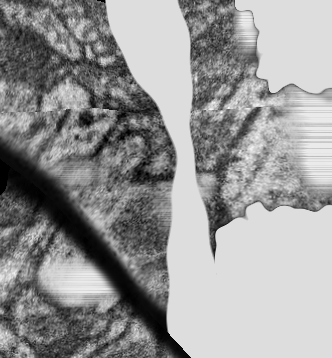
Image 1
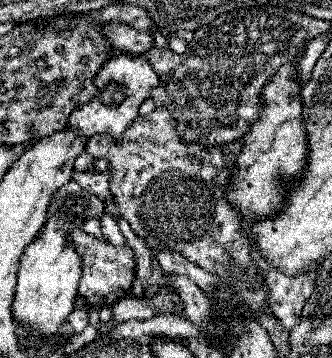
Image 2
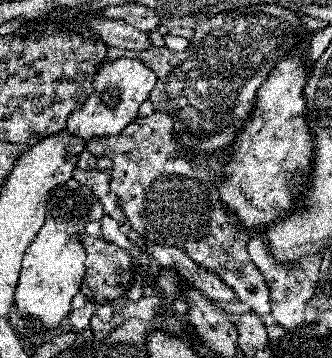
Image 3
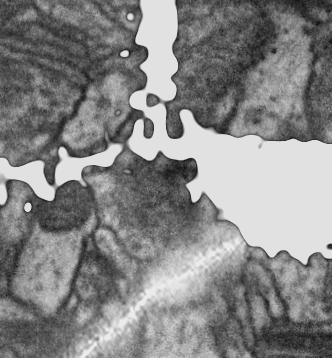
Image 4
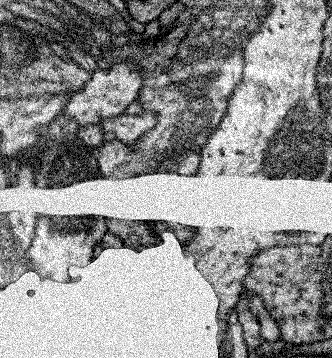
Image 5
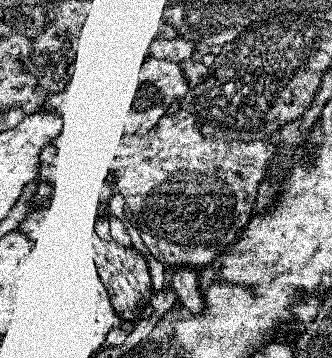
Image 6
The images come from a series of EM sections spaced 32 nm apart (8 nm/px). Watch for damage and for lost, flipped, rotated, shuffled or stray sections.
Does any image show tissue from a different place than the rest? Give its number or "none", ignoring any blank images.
none

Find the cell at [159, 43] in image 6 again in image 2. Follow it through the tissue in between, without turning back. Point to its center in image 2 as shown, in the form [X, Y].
[123, 37]

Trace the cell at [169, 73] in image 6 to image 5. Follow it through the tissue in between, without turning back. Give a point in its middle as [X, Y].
[115, 88]

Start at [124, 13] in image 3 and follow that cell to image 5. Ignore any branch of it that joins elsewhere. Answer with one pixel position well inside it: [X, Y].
[149, 10]

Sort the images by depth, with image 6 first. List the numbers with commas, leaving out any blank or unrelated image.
6, 2, 3, 1, 4, 5

